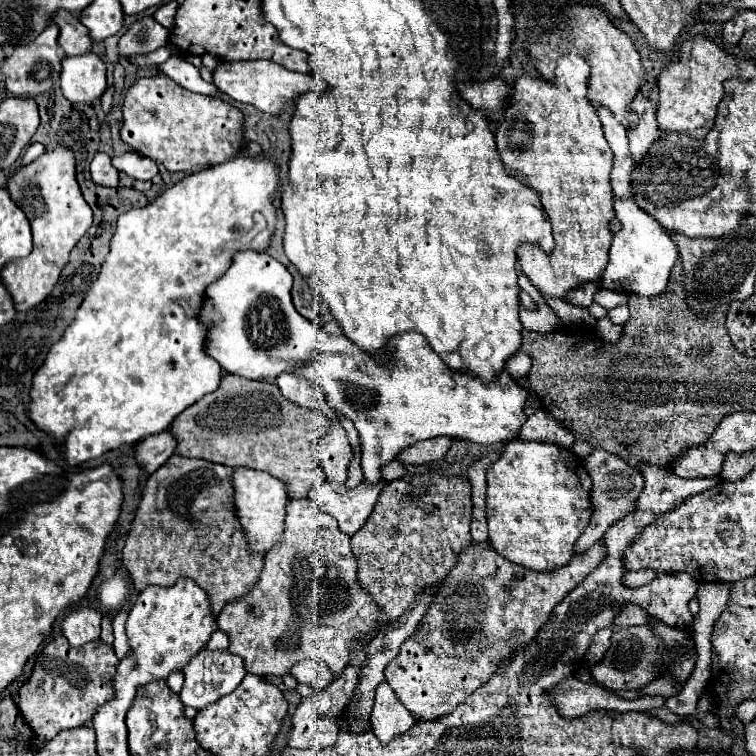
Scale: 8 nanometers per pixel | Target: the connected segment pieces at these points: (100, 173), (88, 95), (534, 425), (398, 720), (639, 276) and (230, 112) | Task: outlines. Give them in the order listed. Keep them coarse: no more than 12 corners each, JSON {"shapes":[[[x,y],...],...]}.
{"shapes":[[[98,151],[90,163],[92,181],[118,185],[118,171],[108,153]],[[94,53],[64,57],[60,89],[94,105],[106,91],[106,65]],[[548,411],[526,419],[516,439],[554,443],[564,427]],[[382,681],[370,717],[372,733],[386,745],[418,719]],[[632,199],[614,201],[620,229],[602,287],[666,291],[680,257],[668,231]],[[158,71],[120,137],[168,171],[232,159],[242,113]]]}

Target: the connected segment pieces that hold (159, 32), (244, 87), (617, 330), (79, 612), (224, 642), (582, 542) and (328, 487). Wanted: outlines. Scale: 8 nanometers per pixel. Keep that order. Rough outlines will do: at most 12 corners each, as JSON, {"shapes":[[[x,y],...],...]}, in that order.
{"shapes":[[[142,17],[120,37],[118,55],[168,45],[170,29]],[[220,61],[214,85],[278,115],[304,93],[328,91],[316,75],[272,61]],[[608,317],[598,319],[596,331],[606,341],[618,341],[622,327]],[[70,611],[62,633],[72,647],[100,637],[100,612]],[[220,629],[208,641],[210,650],[227,649],[230,639]],[[594,451],[592,519],[574,545],[588,551],[622,515],[634,511],[642,473]],[[334,483],[308,497],[352,537],[368,519],[386,483],[354,489]]]}

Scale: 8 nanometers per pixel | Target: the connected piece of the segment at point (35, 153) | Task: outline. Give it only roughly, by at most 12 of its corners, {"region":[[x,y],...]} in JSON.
{"region":[[32,143],[22,157],[22,165],[30,165],[44,153],[42,143]]}

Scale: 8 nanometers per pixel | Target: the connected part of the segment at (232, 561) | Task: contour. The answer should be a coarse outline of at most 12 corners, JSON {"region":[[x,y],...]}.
{"region":[[172,455],[122,561],[136,591],[180,575],[218,615],[260,579],[230,467]]}

